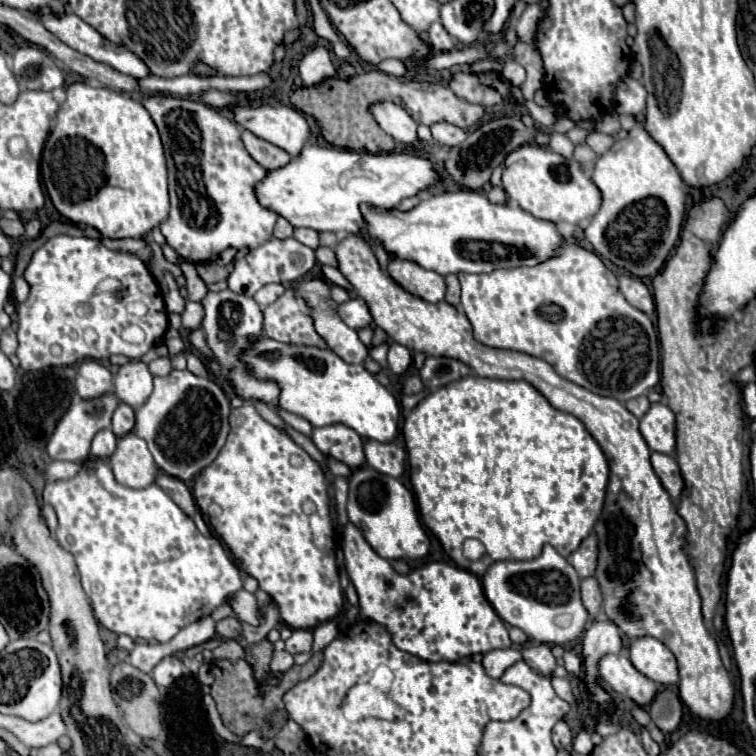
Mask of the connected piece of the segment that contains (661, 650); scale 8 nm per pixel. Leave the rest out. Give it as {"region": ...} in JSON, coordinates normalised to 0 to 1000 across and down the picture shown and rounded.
{"region":[[[861,841],[840,844],[832,857],[832,873],[848,892],[853,892],[869,905],[885,907],[898,902],[893,868],[869,844],[861,844]]]}

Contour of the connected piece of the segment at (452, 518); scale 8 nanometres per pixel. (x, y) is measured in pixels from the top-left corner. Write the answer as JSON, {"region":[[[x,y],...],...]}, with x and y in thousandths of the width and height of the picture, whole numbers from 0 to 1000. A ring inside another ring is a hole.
{"region":[[[615,497],[610,503],[597,505],[594,511],[586,511],[570,521],[565,521],[538,550],[533,558],[536,569],[536,593],[538,593],[538,606],[541,606],[541,635],[552,659],[552,669],[557,677],[557,685],[562,696],[575,706],[586,722],[586,728],[594,733],[594,738],[607,746],[610,751],[626,757],[628,762],[639,762],[642,754],[649,749],[649,743],[657,741],[702,741],[713,735],[718,720],[729,720],[745,738],[750,738],[755,730],[761,730],[769,720],[771,712],[776,712],[787,696],[787,688],[792,685],[792,677],[798,672],[800,661],[800,646],[806,635],[806,614],[792,593],[792,587],[784,582],[784,577],[774,569],[774,563],[755,548],[734,542],[724,526],[710,519],[702,508],[692,503],[647,503],[636,497]],[[618,712],[631,712],[642,720],[644,733],[634,743],[620,743],[610,725]]]}

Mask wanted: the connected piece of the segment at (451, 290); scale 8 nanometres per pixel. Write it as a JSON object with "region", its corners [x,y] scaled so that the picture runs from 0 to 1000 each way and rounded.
{"region":[[[591,362],[589,365],[591,370],[591,392],[589,392],[589,399],[599,402],[599,405],[607,405],[607,373],[604,373],[604,365],[602,362]]]}

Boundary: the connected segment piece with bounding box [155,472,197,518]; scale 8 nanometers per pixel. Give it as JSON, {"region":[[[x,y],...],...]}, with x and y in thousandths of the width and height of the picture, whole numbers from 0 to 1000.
{"region":[[[210,624],[205,640],[213,643],[226,656],[226,661],[231,661],[231,667],[237,667],[237,672],[242,672],[242,677],[247,677],[247,683],[253,683],[253,685],[258,683],[261,669],[255,664],[255,656],[253,656],[250,646],[237,632],[229,632],[229,630],[221,630],[218,624]]]}

